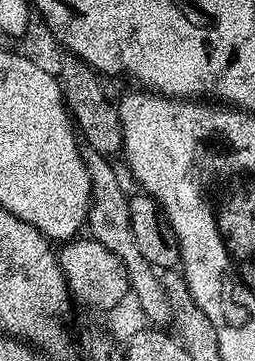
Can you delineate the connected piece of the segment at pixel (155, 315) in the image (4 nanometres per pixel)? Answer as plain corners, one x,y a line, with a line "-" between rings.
81,146
80,156
90,175
90,189
92,190
92,200
88,206
88,222
86,231
93,239
97,239
114,257
118,257
128,273
128,285
131,294
136,295
140,302
140,311
149,319
152,325
167,324
172,315
172,307
168,301
168,289
158,276
157,268
151,267
142,257
142,249
138,249
138,241
134,241
134,229
130,229
130,198
129,192
124,192
124,187
120,184
120,179
116,176
116,171
112,168
113,160
107,155
98,152
87,146

